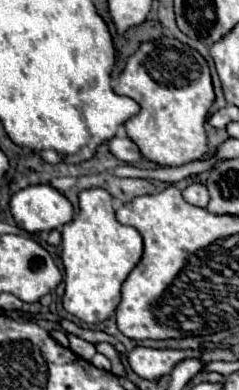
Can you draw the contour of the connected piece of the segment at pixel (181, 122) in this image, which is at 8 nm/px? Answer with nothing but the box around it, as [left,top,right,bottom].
[114,37,214,167]

